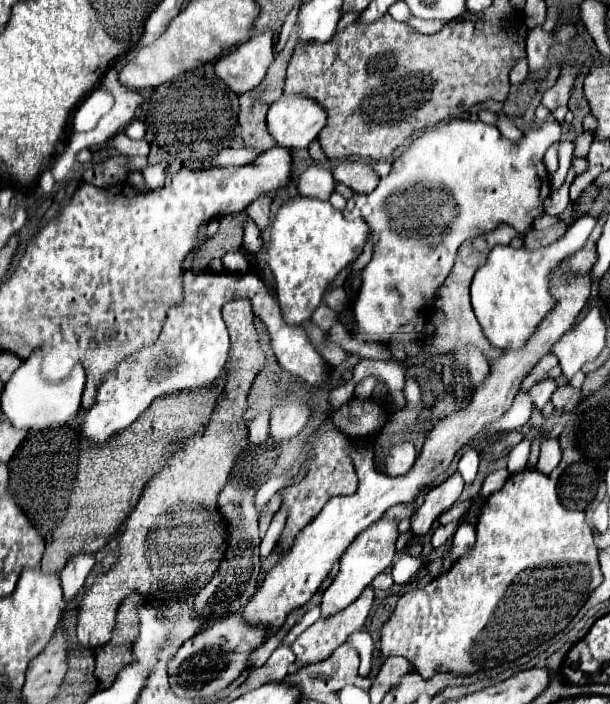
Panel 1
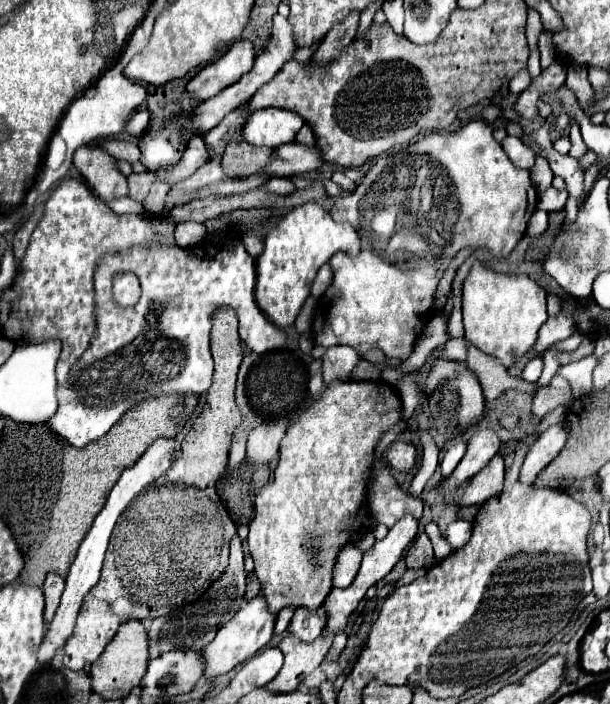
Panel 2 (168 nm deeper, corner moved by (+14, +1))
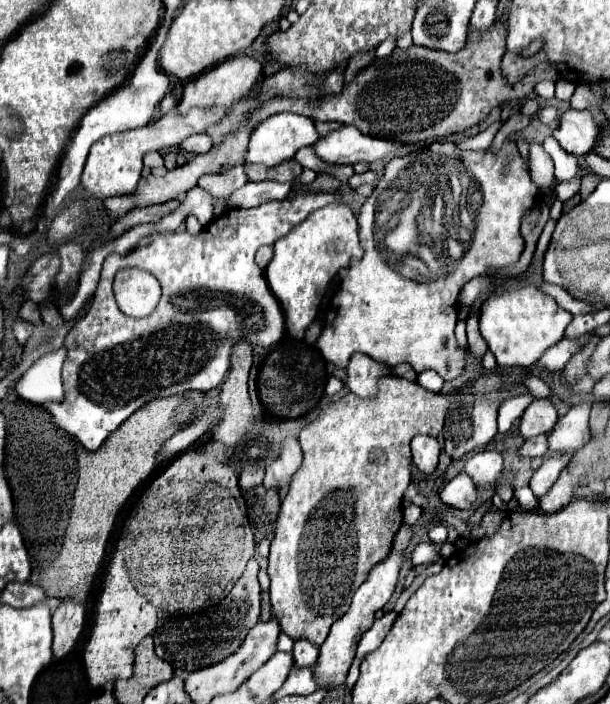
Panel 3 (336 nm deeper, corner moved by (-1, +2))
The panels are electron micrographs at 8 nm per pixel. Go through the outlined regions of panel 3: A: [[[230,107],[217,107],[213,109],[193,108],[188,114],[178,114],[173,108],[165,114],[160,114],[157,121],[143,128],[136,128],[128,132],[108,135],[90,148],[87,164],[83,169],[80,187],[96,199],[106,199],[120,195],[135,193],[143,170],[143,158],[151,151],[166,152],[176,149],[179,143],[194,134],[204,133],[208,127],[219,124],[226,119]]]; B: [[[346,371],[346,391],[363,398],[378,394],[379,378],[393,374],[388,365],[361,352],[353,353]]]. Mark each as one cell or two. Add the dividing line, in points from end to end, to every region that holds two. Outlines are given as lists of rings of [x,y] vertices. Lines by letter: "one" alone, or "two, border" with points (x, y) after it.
A: one
B: one

